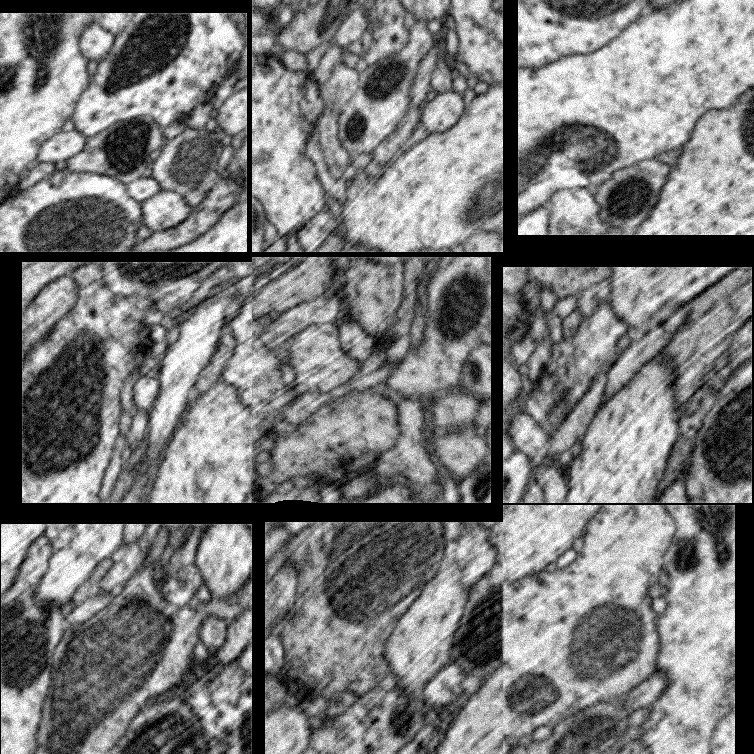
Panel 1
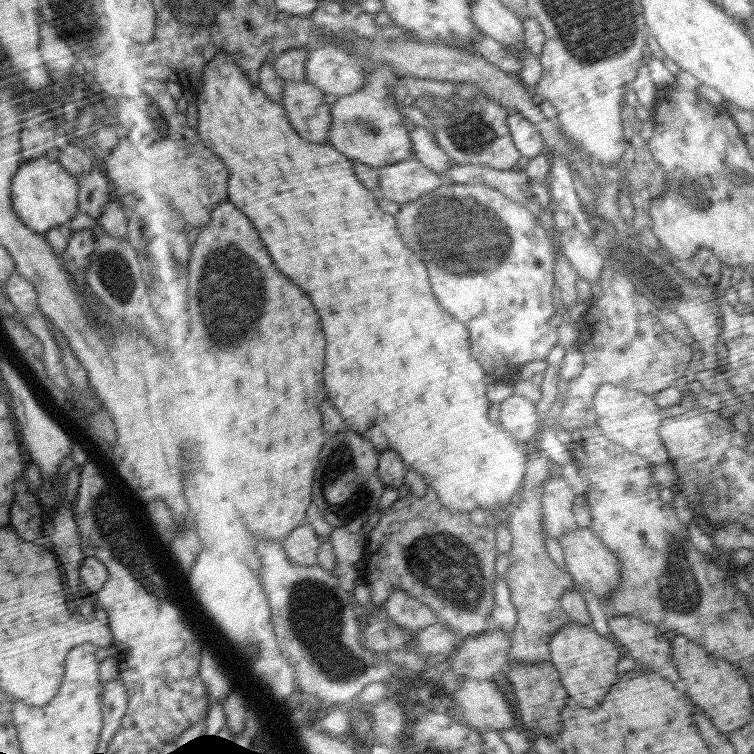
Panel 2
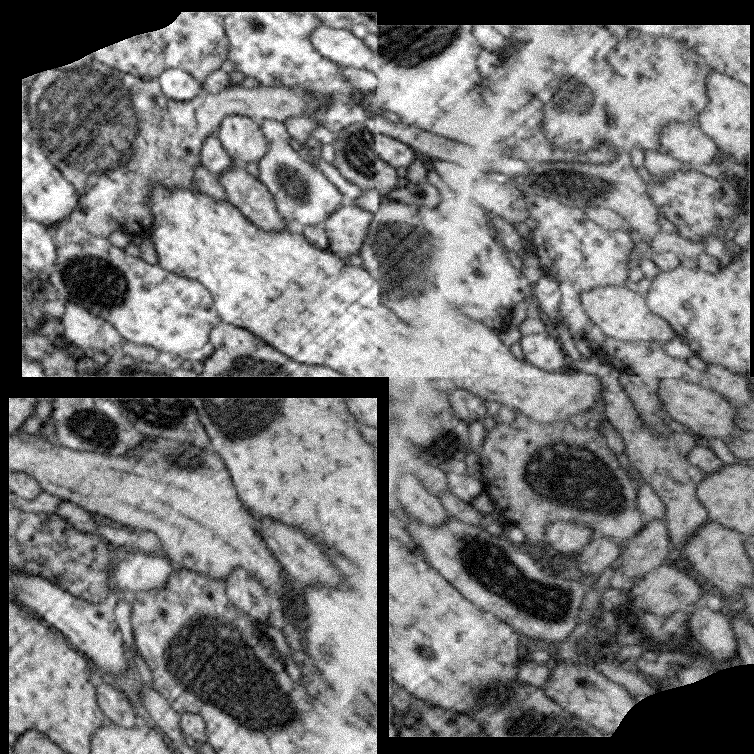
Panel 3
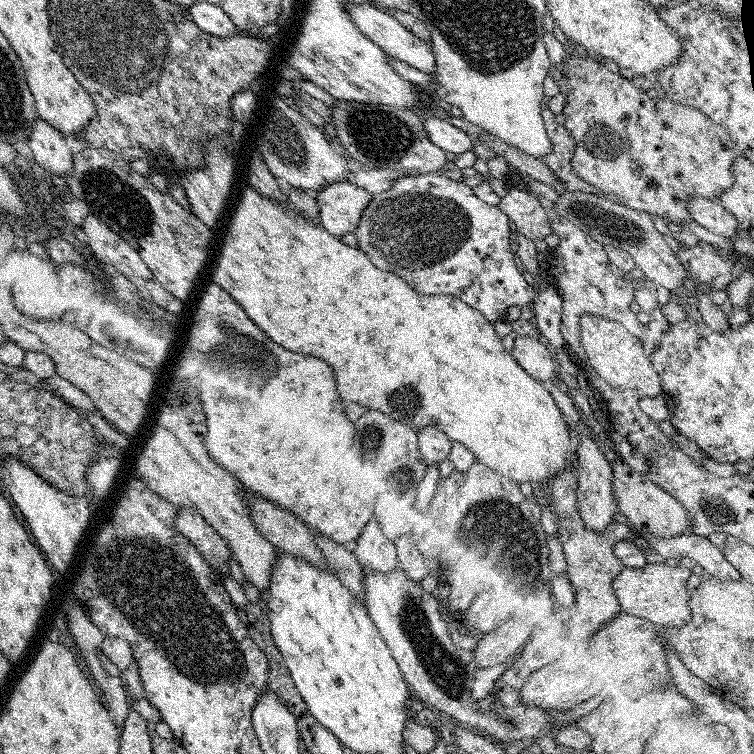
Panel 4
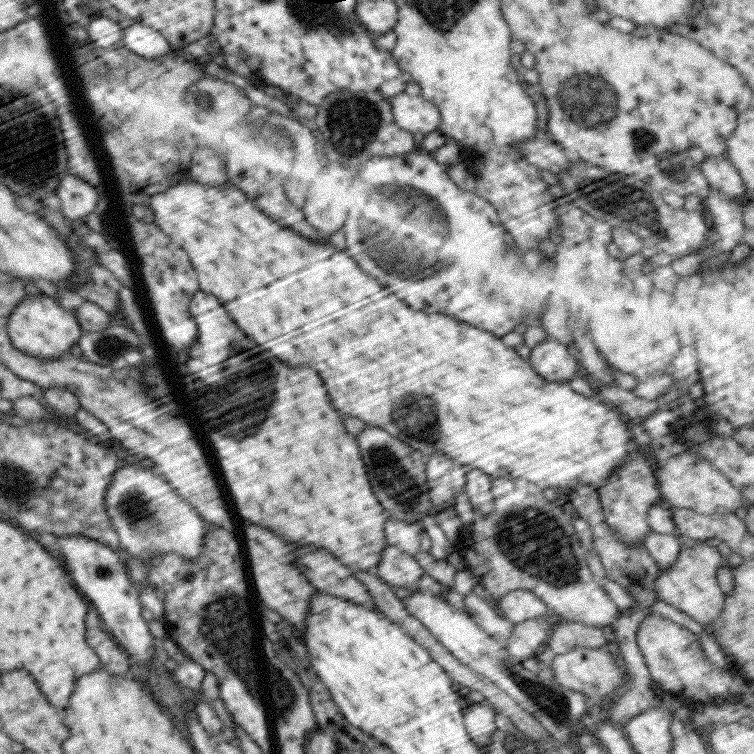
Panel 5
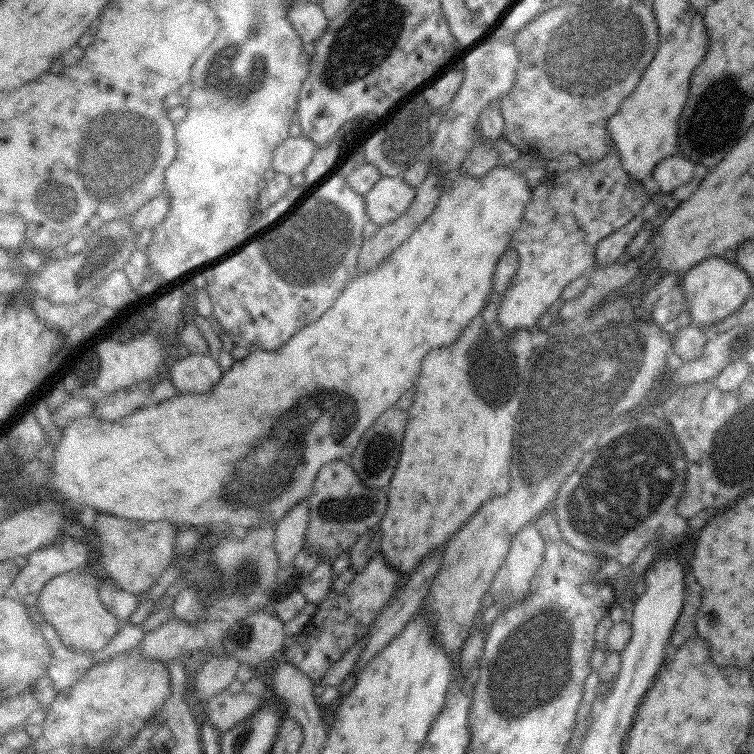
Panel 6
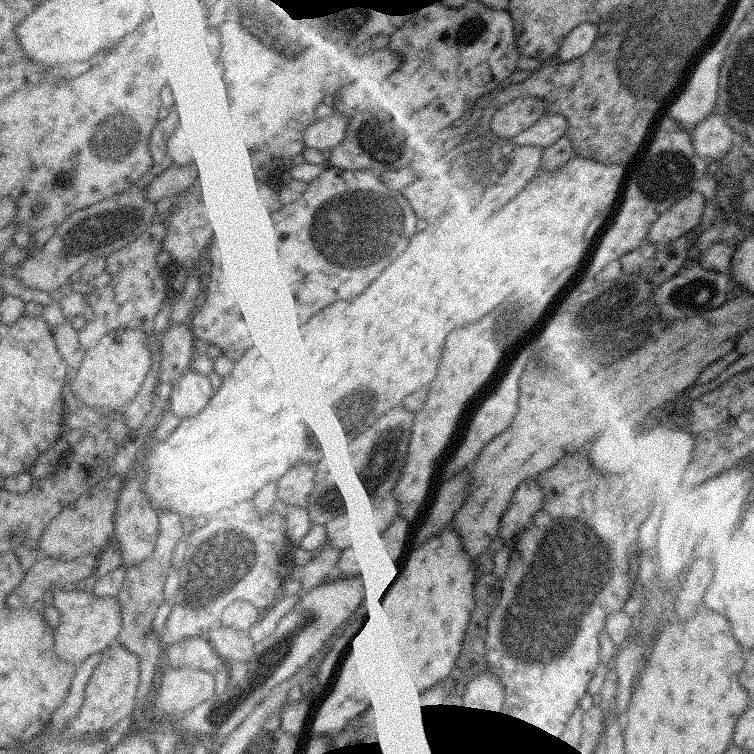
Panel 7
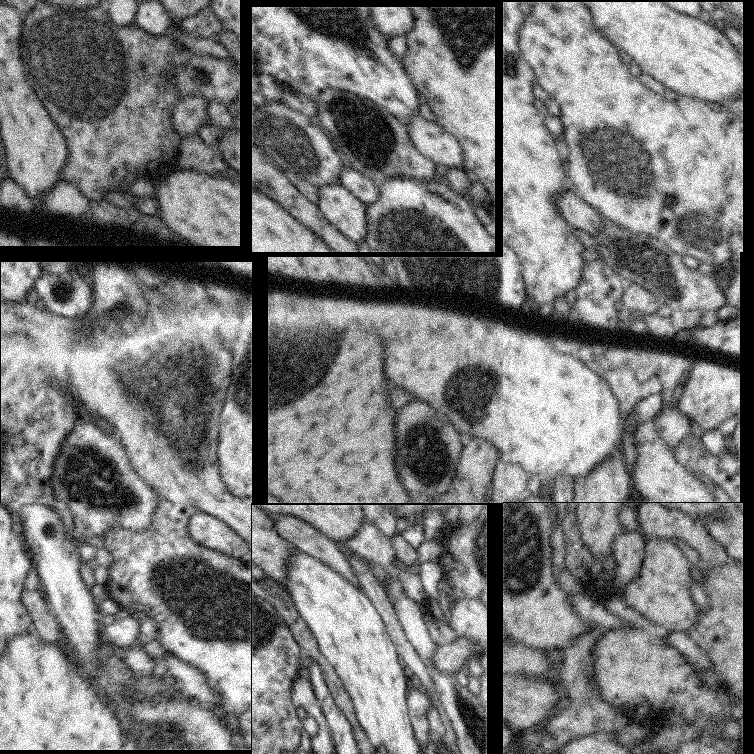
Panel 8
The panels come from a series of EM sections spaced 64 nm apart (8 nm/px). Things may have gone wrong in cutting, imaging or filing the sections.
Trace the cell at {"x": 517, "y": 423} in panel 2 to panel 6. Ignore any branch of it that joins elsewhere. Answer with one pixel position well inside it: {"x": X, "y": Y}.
{"x": 195, "y": 375}

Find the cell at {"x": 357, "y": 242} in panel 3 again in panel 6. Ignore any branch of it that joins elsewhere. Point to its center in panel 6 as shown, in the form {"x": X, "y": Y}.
{"x": 389, "y": 198}

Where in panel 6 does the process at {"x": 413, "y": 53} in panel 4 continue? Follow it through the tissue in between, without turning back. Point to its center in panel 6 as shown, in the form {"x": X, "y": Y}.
{"x": 309, "y": 20}

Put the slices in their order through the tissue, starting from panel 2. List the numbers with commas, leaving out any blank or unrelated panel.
2, 3, 4, 7, 5, 8, 1, 6

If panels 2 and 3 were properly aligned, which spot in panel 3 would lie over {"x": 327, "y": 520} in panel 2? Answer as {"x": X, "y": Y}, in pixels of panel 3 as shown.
{"x": 425, "y": 460}

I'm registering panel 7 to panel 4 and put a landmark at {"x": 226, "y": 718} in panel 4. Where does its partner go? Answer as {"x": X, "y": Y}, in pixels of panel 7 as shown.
{"x": 531, "y": 689}

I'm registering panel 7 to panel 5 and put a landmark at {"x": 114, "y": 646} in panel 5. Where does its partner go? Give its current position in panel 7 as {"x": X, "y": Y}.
{"x": 683, "y": 589}

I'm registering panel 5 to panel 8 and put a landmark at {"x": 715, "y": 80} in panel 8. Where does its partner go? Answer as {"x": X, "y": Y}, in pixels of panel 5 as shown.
{"x": 681, "y": 11}

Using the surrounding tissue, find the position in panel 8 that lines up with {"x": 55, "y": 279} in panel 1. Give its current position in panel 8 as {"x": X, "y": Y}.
{"x": 212, "y": 517}

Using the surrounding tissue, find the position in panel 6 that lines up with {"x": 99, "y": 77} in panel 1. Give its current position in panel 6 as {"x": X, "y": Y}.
{"x": 320, "y": 66}

